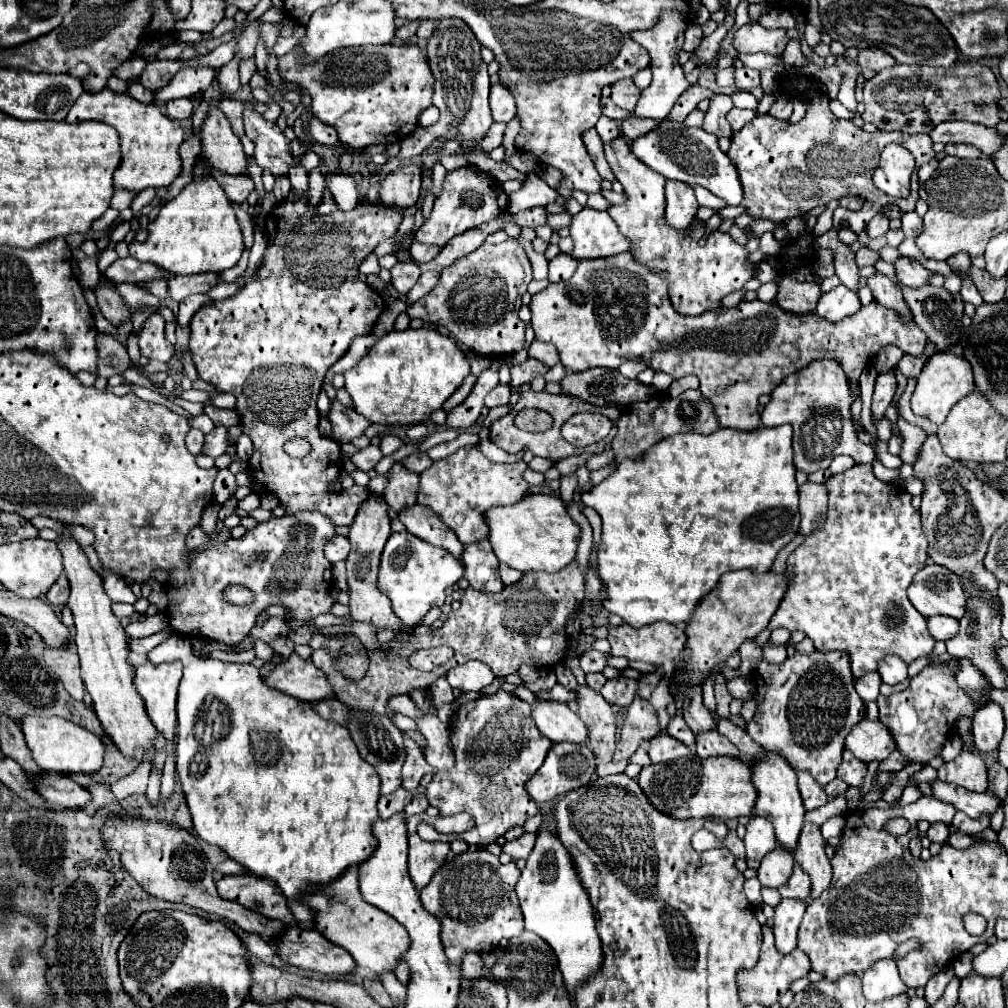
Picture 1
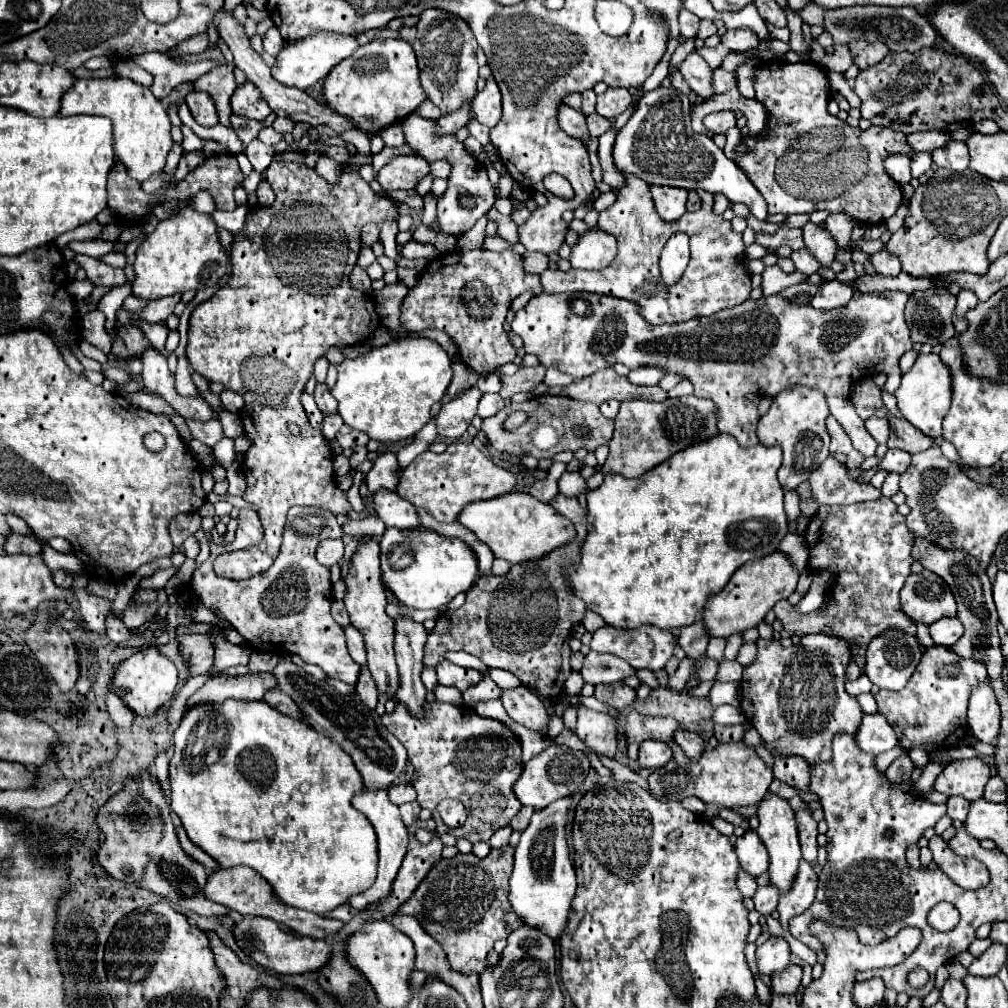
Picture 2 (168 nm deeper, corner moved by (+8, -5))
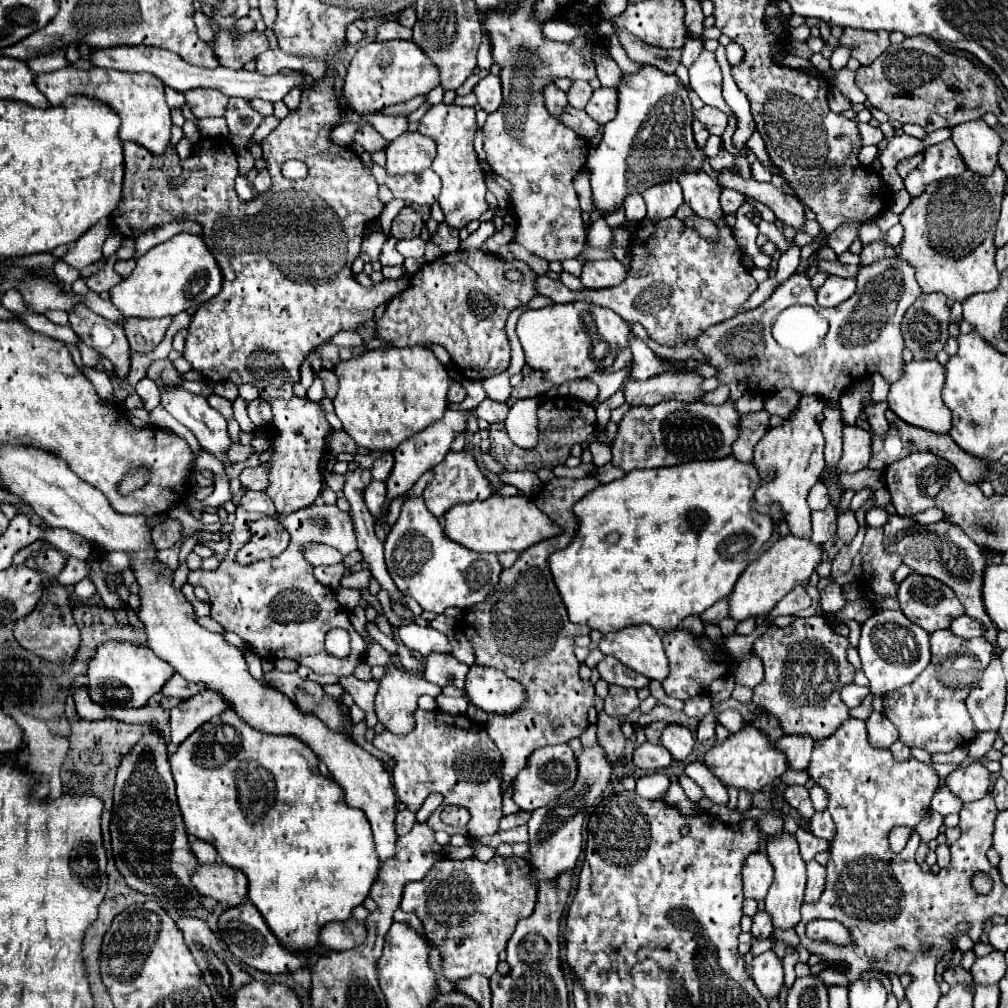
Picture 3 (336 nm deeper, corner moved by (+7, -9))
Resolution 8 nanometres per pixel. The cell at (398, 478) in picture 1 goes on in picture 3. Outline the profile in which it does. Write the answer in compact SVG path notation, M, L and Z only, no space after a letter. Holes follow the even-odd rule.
M386 452L386 454L382 454L382 456L378 456L374 460L374 466L372 466L370 472L372 472L374 480L386 482L388 476L390 476L390 472L392 472L392 468L394 468L394 456L390 452Z

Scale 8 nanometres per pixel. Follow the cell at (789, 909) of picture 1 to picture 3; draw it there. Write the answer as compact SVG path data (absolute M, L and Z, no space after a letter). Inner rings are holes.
M768 950L752 960L752 980L766 998L778 996L784 982L784 968L774 950Z

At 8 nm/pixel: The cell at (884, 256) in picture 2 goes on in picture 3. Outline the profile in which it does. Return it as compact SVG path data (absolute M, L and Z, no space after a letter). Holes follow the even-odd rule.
M872 242L872 244L868 244L868 246L864 246L864 248L862 248L860 264L862 264L862 266L870 266L870 264L874 264L874 262L878 262L878 260L894 258L894 256L898 256L898 254L896 254L896 250L894 250L892 246Z

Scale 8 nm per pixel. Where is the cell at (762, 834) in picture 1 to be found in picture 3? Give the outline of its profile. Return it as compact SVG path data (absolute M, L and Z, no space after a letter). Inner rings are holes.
M762 852L748 854L742 868L742 880L744 880L744 896L754 900L764 900L766 892L772 884L772 866Z

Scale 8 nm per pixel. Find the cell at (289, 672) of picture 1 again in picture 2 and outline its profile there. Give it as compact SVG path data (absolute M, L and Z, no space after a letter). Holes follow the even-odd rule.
M245 674L245 676L219 676L207 680L187 702L185 710L199 706L199 704L221 704L229 698L235 700L261 700L263 694L275 688L273 674Z

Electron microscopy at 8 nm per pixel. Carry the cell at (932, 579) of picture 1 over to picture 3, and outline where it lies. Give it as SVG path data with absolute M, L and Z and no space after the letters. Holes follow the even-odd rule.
M910 574L904 582L900 582L898 588L898 602L902 606L902 612L906 614L908 620L912 620L914 624L918 624L920 628L924 628L926 632L936 632L942 630L946 626L950 626L950 622L958 616L964 614L962 604L958 602L956 594L942 582L938 582L936 578L930 576L920 576L920 574Z

